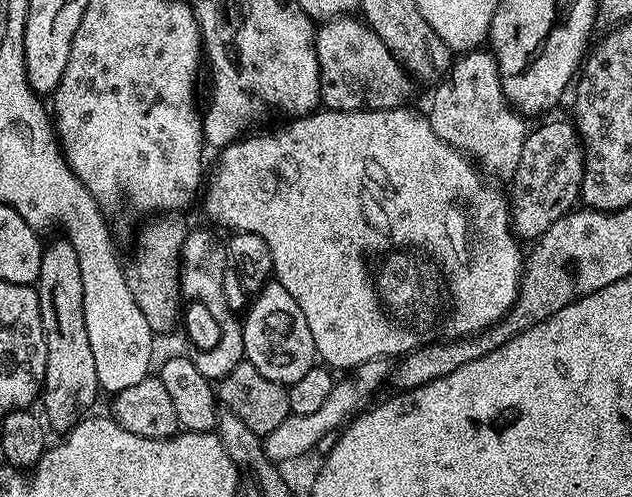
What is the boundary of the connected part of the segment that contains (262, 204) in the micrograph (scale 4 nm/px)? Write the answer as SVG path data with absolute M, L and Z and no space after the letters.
M399 108L396 110L327 110L319 109L312 114L304 114L295 117L287 124L283 130L278 130L275 134L266 134L263 138L243 137L237 142L230 143L221 151L222 154L218 158L218 167L214 170L214 175L209 175L208 181L204 186L204 197L201 199L202 206L206 209L206 214L214 222L219 222L222 226L227 226L227 231L241 232L243 234L258 234L268 244L268 248L272 252L272 260L274 261L273 277L284 287L288 292L288 296L292 296L292 300L296 300L296 304L300 304L300 312L304 312L304 320L308 320L308 328L312 328L312 340L314 341L314 349L317 357L321 359L327 367L333 368L335 371L346 370L342 372L353 371L355 366L364 364L368 360L376 360L377 358L390 358L391 356L401 356L410 353L411 350L419 349L435 340L458 340L463 336L474 336L485 326L490 326L493 322L498 322L502 318L502 313L509 311L513 307L517 296L518 287L522 281L522 271L524 269L524 250L521 250L519 239L516 237L510 225L510 212L508 209L507 199L504 194L501 194L494 186L489 186L480 173L479 167L462 151L457 150L455 146L450 146L444 140L440 140L440 136L436 136L436 132L432 132L430 127L429 117L417 114L411 108Z

